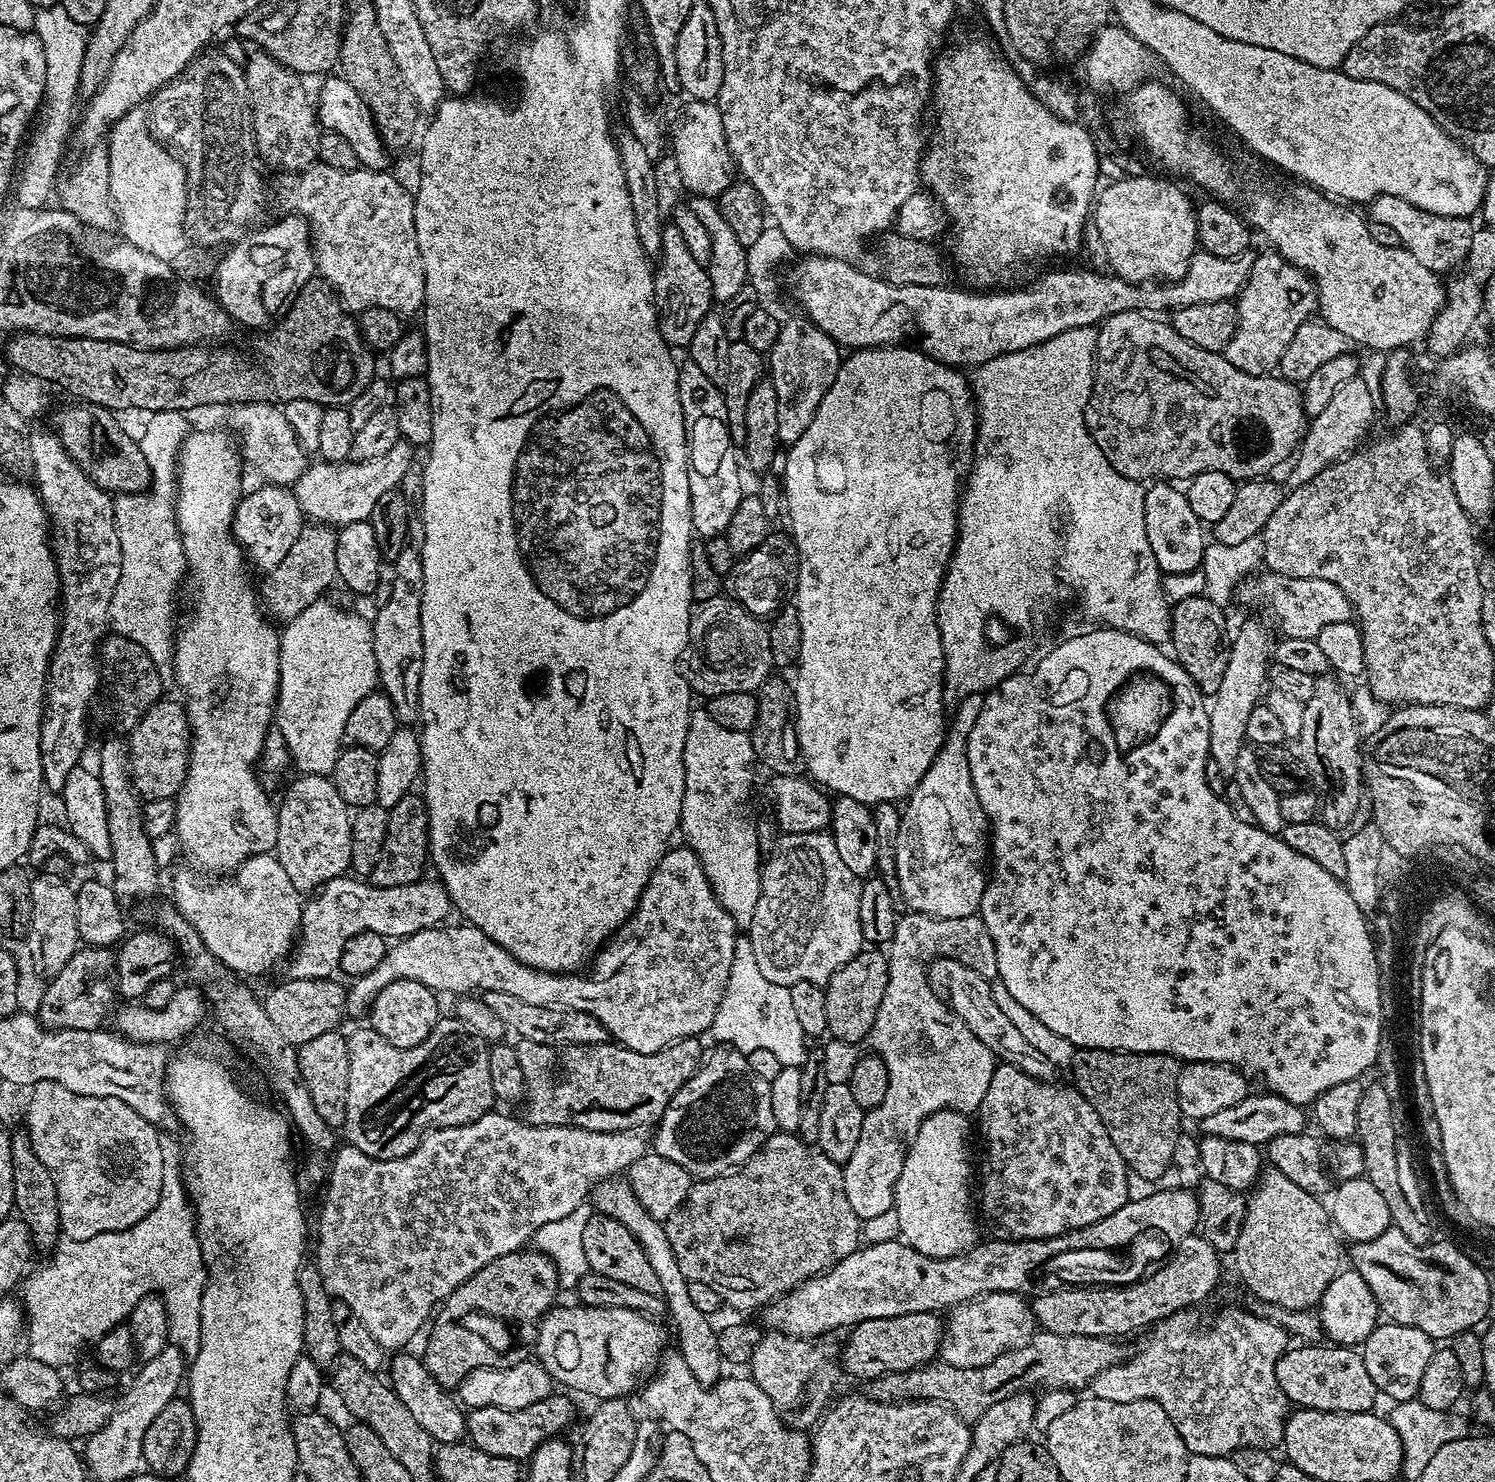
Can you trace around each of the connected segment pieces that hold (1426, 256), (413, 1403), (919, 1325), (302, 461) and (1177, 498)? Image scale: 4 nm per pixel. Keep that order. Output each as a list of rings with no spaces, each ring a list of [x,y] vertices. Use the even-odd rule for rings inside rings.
[[[1377,196],[1371,201],[1370,208],[1371,222],[1382,222],[1382,226],[1390,226],[1398,234],[1404,249],[1414,254],[1414,258],[1418,258],[1426,270],[1437,274],[1451,273],[1468,259],[1474,228],[1468,225],[1471,223],[1465,217],[1430,214],[1397,196]]]
[[[407,1350],[393,1356],[396,1357],[393,1360],[391,1357],[390,1360],[390,1368],[392,1364],[390,1387],[402,1402],[402,1406],[410,1410],[418,1426],[422,1426],[422,1430],[426,1430],[426,1434],[430,1434],[430,1438],[437,1445],[461,1443],[468,1430],[468,1417],[465,1409],[459,1403],[451,1404],[448,1401],[449,1393],[428,1373],[428,1367],[424,1365],[421,1357],[412,1356]]]
[[[915,1312],[894,1318],[861,1320],[851,1329],[844,1344],[842,1368],[845,1373],[871,1382],[887,1372],[909,1372],[937,1359],[942,1337],[942,1320],[936,1312]]]
[[[240,402],[232,410],[233,429],[231,428],[231,431],[233,433],[236,431],[240,435],[238,451],[243,463],[247,467],[249,464],[250,467],[257,468],[265,476],[263,479],[271,484],[279,484],[281,486],[295,485],[296,480],[302,478],[302,474],[310,467],[310,460],[304,457],[307,456],[305,448],[298,442],[294,430],[290,430],[290,424],[286,422],[286,414],[283,407],[277,406],[272,402]]]
[[[1152,482],[1144,489],[1144,517],[1146,518],[1146,538],[1150,538],[1150,550],[1158,562],[1161,573],[1184,576],[1196,572],[1204,557],[1206,528],[1198,514],[1190,510],[1187,491],[1175,488],[1172,482]]]

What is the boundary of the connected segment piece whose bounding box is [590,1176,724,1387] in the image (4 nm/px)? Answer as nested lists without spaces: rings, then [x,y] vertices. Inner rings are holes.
[[[609,1177],[600,1181],[593,1187],[590,1194],[593,1207],[604,1216],[612,1217],[621,1222],[635,1236],[640,1243],[643,1253],[650,1261],[654,1274],[662,1285],[662,1295],[665,1300],[665,1307],[668,1316],[676,1323],[678,1332],[679,1355],[682,1356],[684,1364],[694,1374],[700,1385],[704,1387],[715,1387],[723,1377],[722,1367],[724,1361],[721,1358],[721,1350],[718,1348],[717,1329],[713,1328],[709,1315],[698,1309],[698,1306],[690,1299],[688,1280],[678,1267],[677,1259],[674,1258],[673,1250],[670,1249],[669,1236],[661,1221],[656,1220],[652,1214],[639,1202],[633,1188],[628,1184],[627,1179]]]

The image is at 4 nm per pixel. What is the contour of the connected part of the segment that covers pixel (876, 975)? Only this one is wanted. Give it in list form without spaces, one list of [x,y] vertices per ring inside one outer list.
[[[861,950],[846,966],[842,966],[823,985],[826,994],[827,1035],[833,1040],[859,1045],[872,1035],[872,1027],[878,1018],[878,1006],[882,1006],[882,994],[886,994],[888,958],[880,950]]]

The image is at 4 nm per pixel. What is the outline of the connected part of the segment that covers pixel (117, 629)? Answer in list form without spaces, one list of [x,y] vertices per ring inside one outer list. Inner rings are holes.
[[[153,412],[147,417],[148,420],[144,424],[144,433],[141,436],[138,436],[138,443],[140,449],[142,450],[142,458],[145,459],[146,466],[149,467],[149,470],[152,472],[152,483],[147,491],[144,492],[121,492],[119,495],[113,499],[112,509],[114,510],[114,526],[118,530],[118,542],[122,546],[122,574],[120,575],[120,581],[118,586],[114,590],[114,598],[110,598],[110,610],[108,611],[108,626],[109,629],[115,635],[126,638],[130,642],[134,642],[138,646],[142,646],[146,655],[148,655],[149,660],[156,662],[160,658],[167,659],[170,654],[170,644],[169,641],[173,639],[174,632],[173,629],[168,629],[168,595],[172,592],[172,587],[180,580],[180,575],[185,575],[188,560],[184,557],[184,547],[180,541],[180,531],[176,528],[176,517],[174,515],[174,504],[173,496],[174,489],[176,487],[176,469],[178,467],[178,453],[180,451],[180,445],[183,444],[186,437],[190,435],[190,427],[188,428],[188,419],[189,417],[183,412]]]

